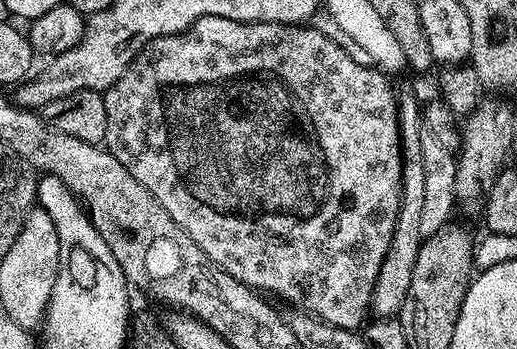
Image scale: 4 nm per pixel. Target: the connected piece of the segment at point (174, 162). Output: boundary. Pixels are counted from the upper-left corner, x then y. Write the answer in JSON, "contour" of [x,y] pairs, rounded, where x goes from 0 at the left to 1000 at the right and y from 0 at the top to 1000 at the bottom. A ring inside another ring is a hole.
{"contour":[[[393,46],[354,97],[294,115],[263,172],[201,264],[201,321],[209,332],[203,427],[213,433],[333,619],[391,719],[431,774],[485,831],[509,845],[532,842],[553,865],[571,865],[578,891],[621,923],[692,946],[718,897],[721,825],[737,751],[750,722],[776,596],[778,424],[770,364],[770,272],[733,192],[689,183],[663,138],[600,69],[549,74],[524,63],[458,63],[433,46]]]}

